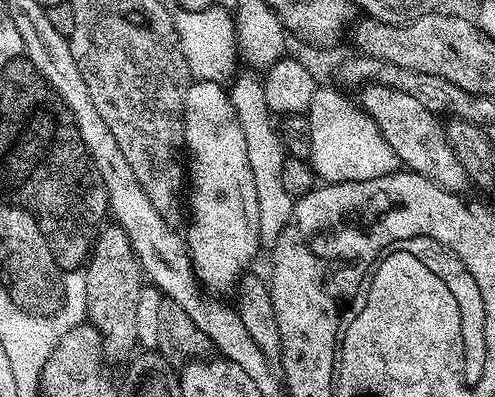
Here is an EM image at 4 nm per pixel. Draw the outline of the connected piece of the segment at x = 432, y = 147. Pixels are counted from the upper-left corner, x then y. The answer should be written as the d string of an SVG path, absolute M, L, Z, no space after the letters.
M375 82L365 84L368 85L361 90L358 103L378 126L382 138L386 138L390 150L394 150L401 165L407 171L434 181L441 188L460 190L458 188L466 184L466 177L448 141L441 117L416 98L410 98L410 94L402 94L402 90Z

